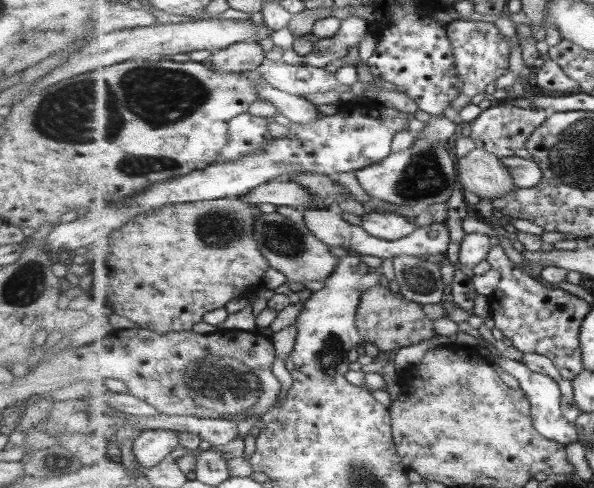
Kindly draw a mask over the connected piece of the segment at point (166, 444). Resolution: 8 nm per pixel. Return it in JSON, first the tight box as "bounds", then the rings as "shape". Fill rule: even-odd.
{"bounds":[134,430,181,469],"shape":[[[146,430],[138,440],[135,440],[134,452],[141,468],[152,469],[164,463],[178,446],[181,446],[178,432]]]}

